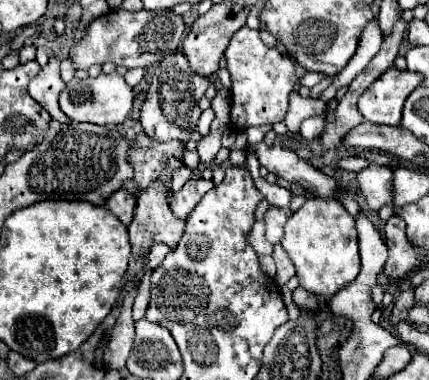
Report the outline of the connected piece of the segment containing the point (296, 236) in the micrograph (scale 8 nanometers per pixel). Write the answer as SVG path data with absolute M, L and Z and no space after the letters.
M308 199L286 223L284 239L280 241L290 261L296 267L300 287L314 295L332 299L344 285L350 285L360 273L360 255L356 227L352 215L336 199Z

